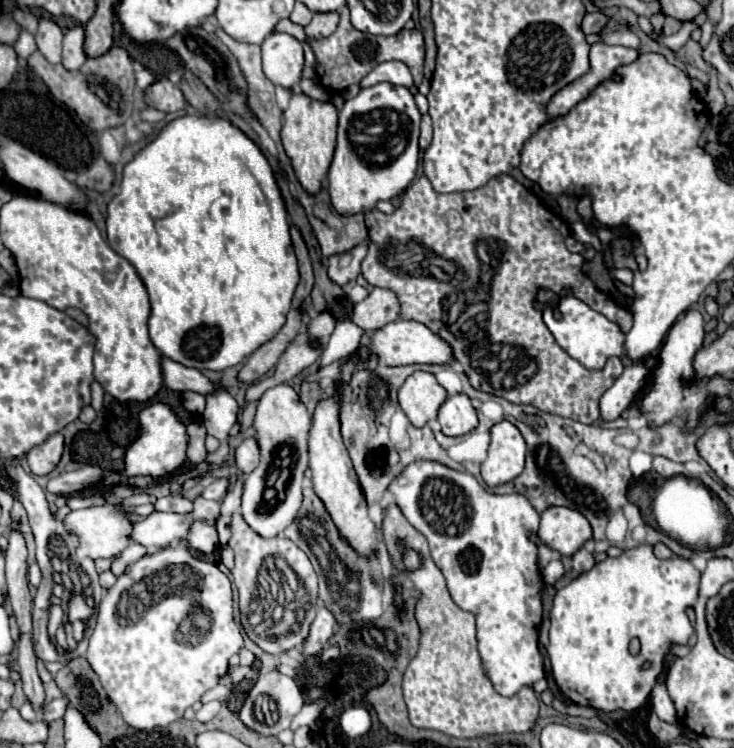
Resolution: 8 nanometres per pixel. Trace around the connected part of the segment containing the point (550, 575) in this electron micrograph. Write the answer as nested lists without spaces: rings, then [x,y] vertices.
[[[552,560],[552,562],[542,570],[542,576],[544,576],[544,582],[546,582],[546,584],[554,584],[562,574],[564,574],[564,566],[562,566],[560,560]]]

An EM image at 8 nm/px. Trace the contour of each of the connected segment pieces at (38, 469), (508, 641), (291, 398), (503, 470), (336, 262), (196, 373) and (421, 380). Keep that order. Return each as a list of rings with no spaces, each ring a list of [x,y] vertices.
[[[52,434],[50,438],[46,438],[46,442],[34,446],[34,450],[28,450],[26,462],[32,474],[46,476],[48,472],[52,472],[62,456],[62,450],[64,450],[62,434]]]
[[[420,460],[420,462],[414,462],[410,464],[400,476],[396,476],[392,482],[390,482],[390,492],[396,496],[396,504],[398,508],[402,510],[402,514],[406,516],[406,520],[426,536],[428,544],[430,544],[430,554],[436,562],[436,566],[442,570],[444,578],[446,578],[446,586],[448,586],[448,592],[454,600],[454,604],[464,610],[464,612],[470,612],[474,614],[476,618],[476,638],[478,638],[478,654],[480,654],[480,660],[482,660],[482,666],[486,670],[486,676],[490,678],[494,690],[502,696],[514,696],[516,692],[520,692],[520,688],[524,686],[532,686],[536,680],[544,678],[544,666],[542,666],[542,654],[538,650],[538,626],[542,622],[542,600],[540,600],[540,590],[542,590],[542,576],[540,576],[540,570],[538,570],[538,560],[536,560],[536,554],[538,554],[538,546],[536,546],[536,540],[538,540],[538,522],[540,522],[540,514],[532,508],[532,504],[522,496],[522,494],[490,494],[486,492],[478,480],[470,474],[470,472],[458,472],[458,470],[450,470],[438,462],[428,462],[428,460]]]
[[[290,384],[268,388],[256,406],[254,432],[260,446],[260,464],[244,480],[242,516],[252,530],[264,538],[274,538],[296,518],[302,504],[302,480],[308,468],[308,430],[310,414]]]
[[[502,420],[492,428],[492,442],[488,448],[488,458],[482,462],[482,480],[488,486],[498,486],[514,480],[524,470],[526,442],[520,430]]]
[[[366,238],[364,242],[360,242],[358,246],[354,246],[352,250],[348,252],[342,252],[342,254],[334,254],[330,256],[330,262],[328,262],[328,276],[344,286],[346,282],[350,280],[356,280],[356,276],[360,274],[360,264],[368,252],[368,244],[370,240]]]
[[[166,356],[160,358],[160,368],[162,368],[164,384],[170,390],[176,390],[176,392],[194,390],[194,392],[200,392],[204,396],[214,390],[212,382],[200,370],[196,370],[196,368],[182,366],[180,362],[174,362],[174,360],[166,358]]]
[[[414,372],[398,390],[398,402],[410,424],[416,428],[422,428],[428,420],[434,420],[446,398],[446,390],[430,372]]]

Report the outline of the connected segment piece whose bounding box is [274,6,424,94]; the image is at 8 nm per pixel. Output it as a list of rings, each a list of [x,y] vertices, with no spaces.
[[[342,8],[342,18],[340,18],[340,26],[332,36],[320,38],[320,40],[312,40],[306,38],[306,32],[300,24],[294,24],[292,20],[282,20],[278,22],[278,26],[274,28],[274,32],[286,32],[290,36],[294,36],[300,42],[306,42],[314,56],[316,56],[316,66],[314,66],[314,78],[322,84],[322,88],[330,94],[336,94],[332,90],[346,90],[352,84],[358,84],[372,68],[376,68],[380,62],[386,60],[400,60],[404,62],[412,76],[414,76],[414,86],[420,86],[422,78],[424,78],[424,38],[420,34],[420,30],[400,30],[394,36],[374,36],[374,34],[364,34],[360,30],[354,30],[354,26],[350,24],[350,16],[348,16],[348,8]]]

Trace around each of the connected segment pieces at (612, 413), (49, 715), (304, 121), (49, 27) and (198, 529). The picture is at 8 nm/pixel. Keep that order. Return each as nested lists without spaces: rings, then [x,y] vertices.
[[[626,366],[614,386],[608,388],[606,394],[600,398],[600,416],[604,420],[616,420],[634,400],[634,396],[642,392],[648,374],[650,372],[646,366]]]
[[[48,702],[46,708],[44,708],[44,720],[52,722],[52,720],[62,718],[66,708],[68,708],[68,702]]]
[[[292,94],[290,106],[284,112],[282,144],[292,162],[298,182],[312,196],[322,190],[322,180],[328,174],[336,146],[336,126],[338,126],[338,110],[330,102],[318,102],[308,98],[306,94]]]
[[[48,18],[38,20],[38,32],[36,32],[36,44],[38,50],[44,54],[44,58],[50,64],[60,62],[60,50],[62,50],[62,30],[56,22]]]
[[[194,522],[188,534],[190,546],[202,554],[210,554],[218,548],[220,540],[218,540],[218,532],[214,526],[208,526],[206,522]]]

